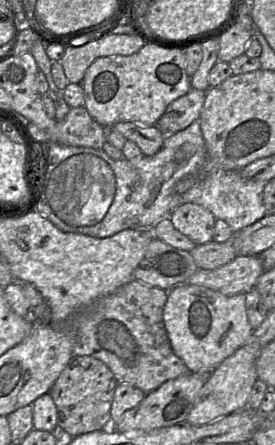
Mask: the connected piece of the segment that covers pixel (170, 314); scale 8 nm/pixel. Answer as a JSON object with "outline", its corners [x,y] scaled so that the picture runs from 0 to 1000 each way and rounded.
{"outline":[[[658,638],[615,652],[593,694],[593,724],[633,796],[695,838],[742,843],[771,838],[822,804],[895,775],[920,742],[895,708],[891,663],[822,665],[760,647],[691,638]]]}

